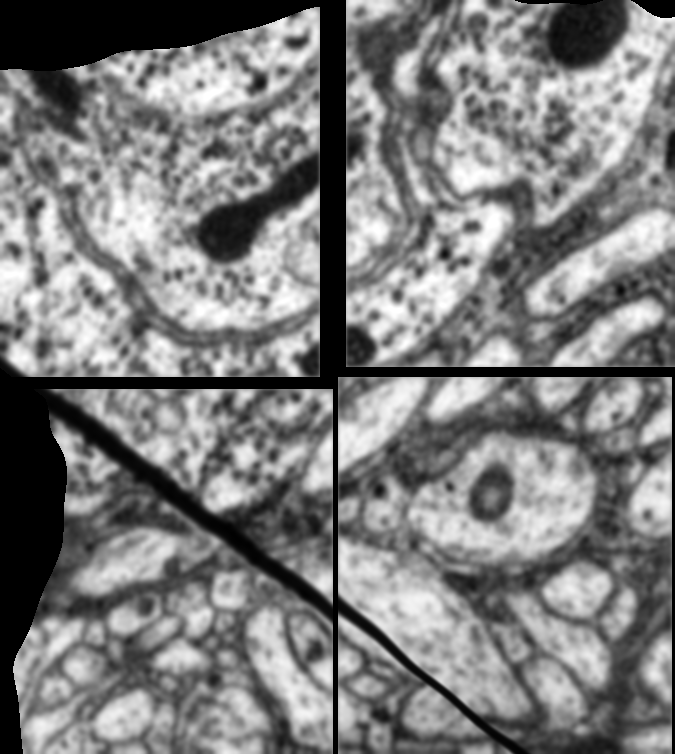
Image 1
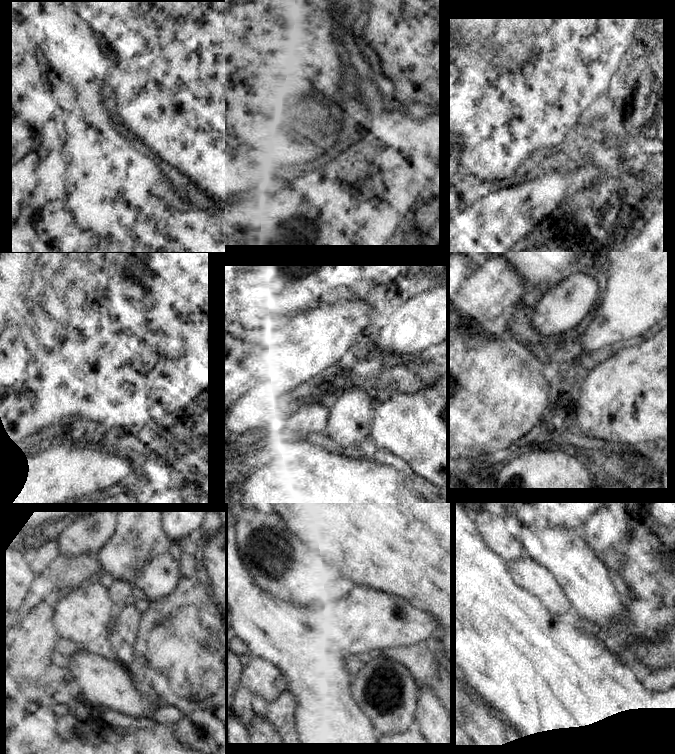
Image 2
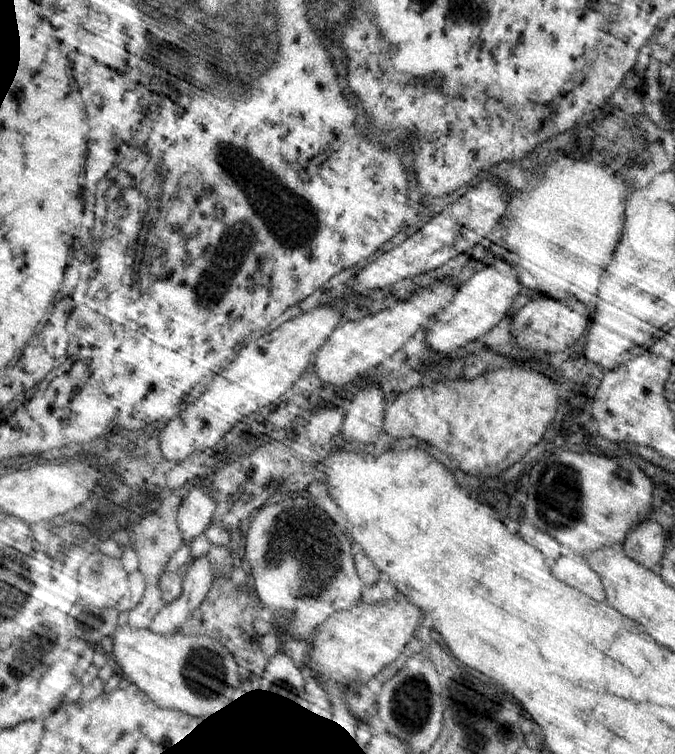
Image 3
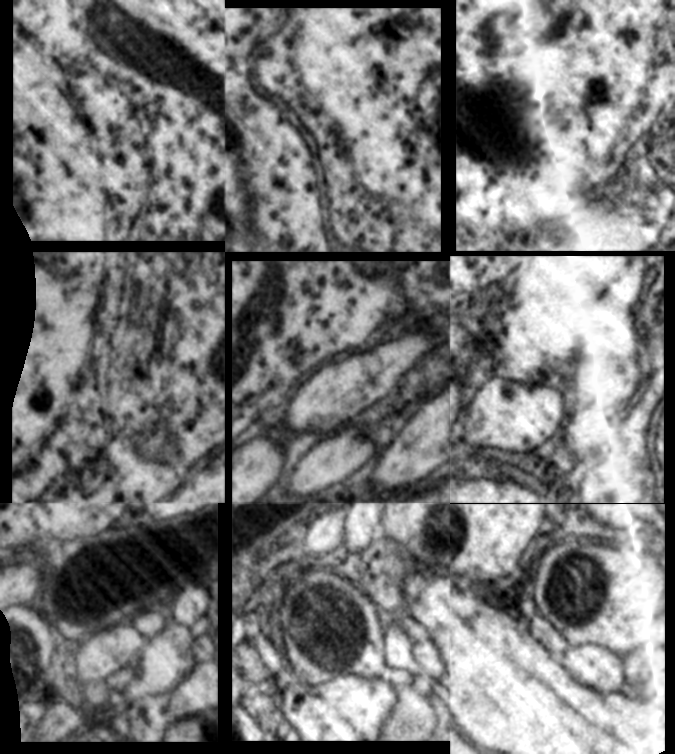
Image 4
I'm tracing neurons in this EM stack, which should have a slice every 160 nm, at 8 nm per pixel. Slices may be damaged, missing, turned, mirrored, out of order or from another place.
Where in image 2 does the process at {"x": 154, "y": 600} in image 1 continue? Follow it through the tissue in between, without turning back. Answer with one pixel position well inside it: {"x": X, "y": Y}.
{"x": 88, "y": 534}

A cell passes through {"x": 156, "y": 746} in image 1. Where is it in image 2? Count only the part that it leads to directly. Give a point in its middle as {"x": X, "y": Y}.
{"x": 127, "y": 629}

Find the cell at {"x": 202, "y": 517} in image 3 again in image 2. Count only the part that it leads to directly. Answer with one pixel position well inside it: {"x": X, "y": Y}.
{"x": 182, "y": 518}

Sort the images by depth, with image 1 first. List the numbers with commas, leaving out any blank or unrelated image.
1, 2, 3, 4

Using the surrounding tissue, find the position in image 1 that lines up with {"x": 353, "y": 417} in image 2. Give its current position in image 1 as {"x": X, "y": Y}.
{"x": 383, "y": 519}

